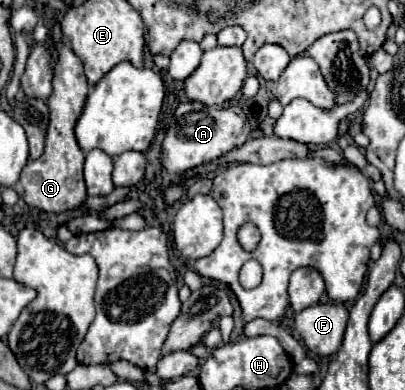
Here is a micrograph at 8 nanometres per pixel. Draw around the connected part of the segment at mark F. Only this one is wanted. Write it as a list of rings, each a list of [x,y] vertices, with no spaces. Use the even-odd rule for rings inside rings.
[[[318,303],[294,315],[294,325],[314,355],[332,357],[340,351],[348,309],[342,303]]]

